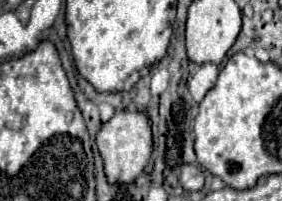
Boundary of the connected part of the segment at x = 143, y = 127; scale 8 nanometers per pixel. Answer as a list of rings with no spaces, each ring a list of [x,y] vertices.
[[[117,111],[111,121],[107,121],[99,135],[97,135],[97,147],[103,157],[103,167],[107,181],[111,185],[115,183],[133,183],[145,169],[151,157],[151,125],[145,113],[141,111]]]

